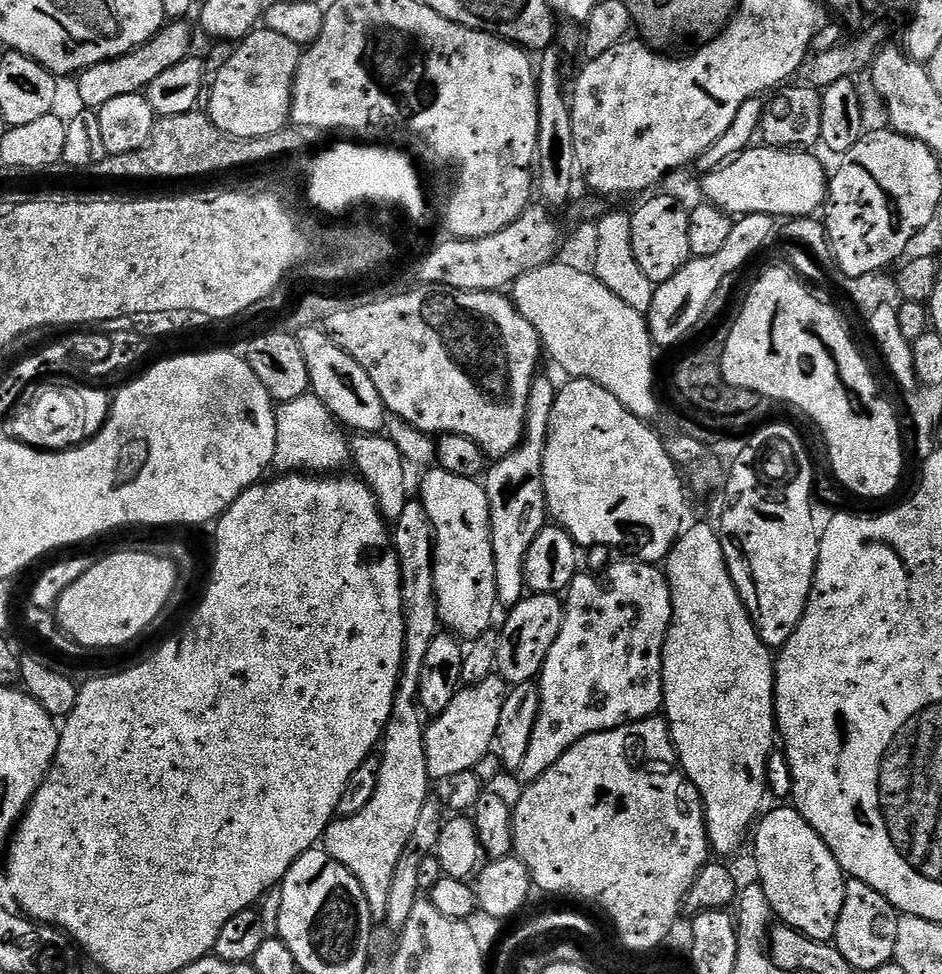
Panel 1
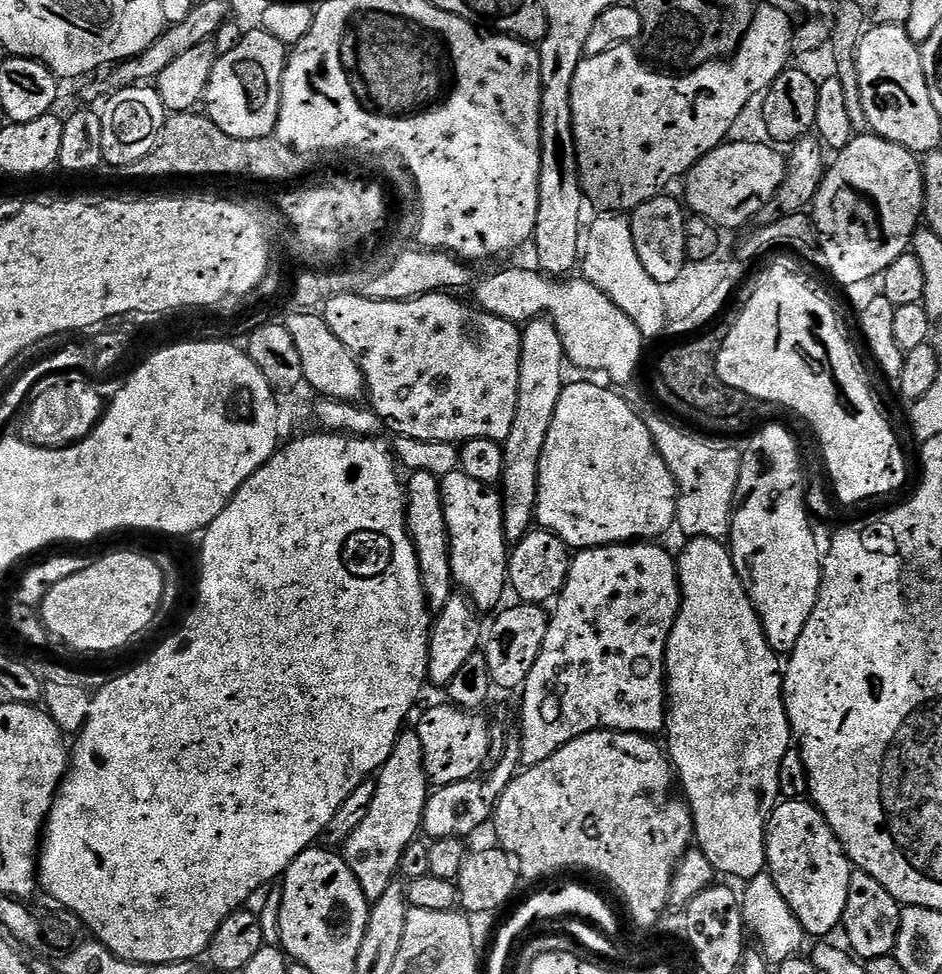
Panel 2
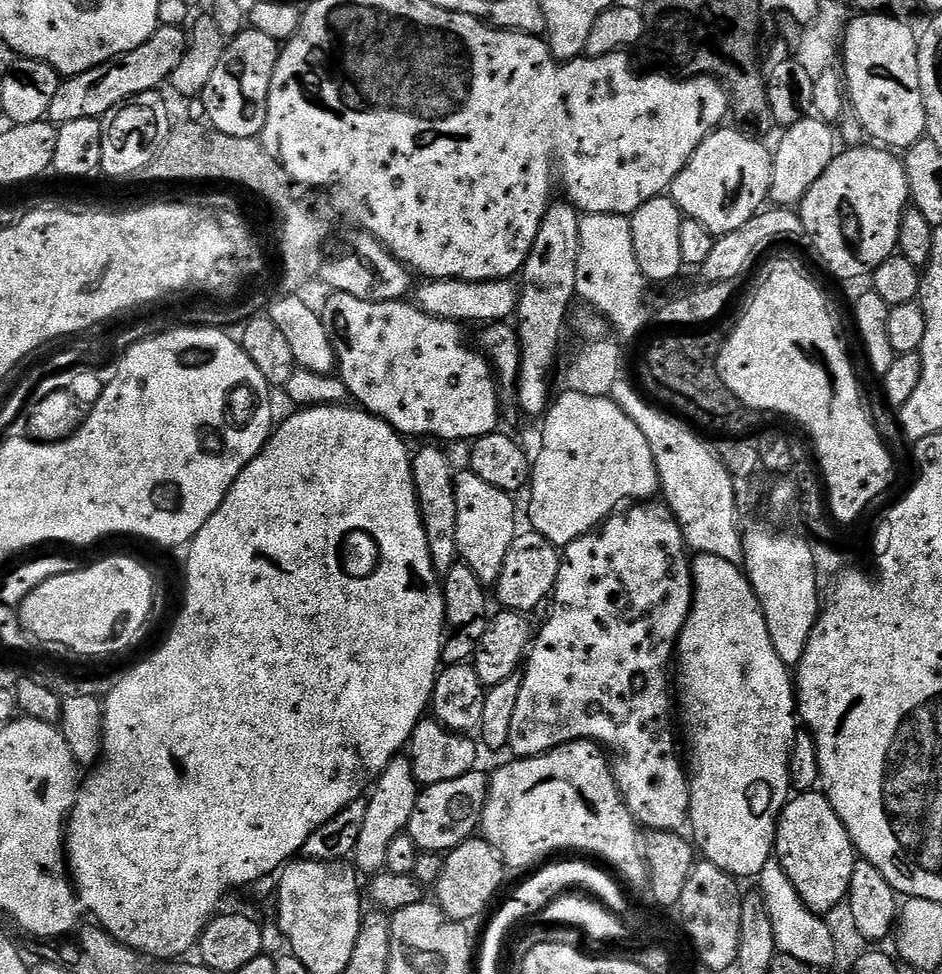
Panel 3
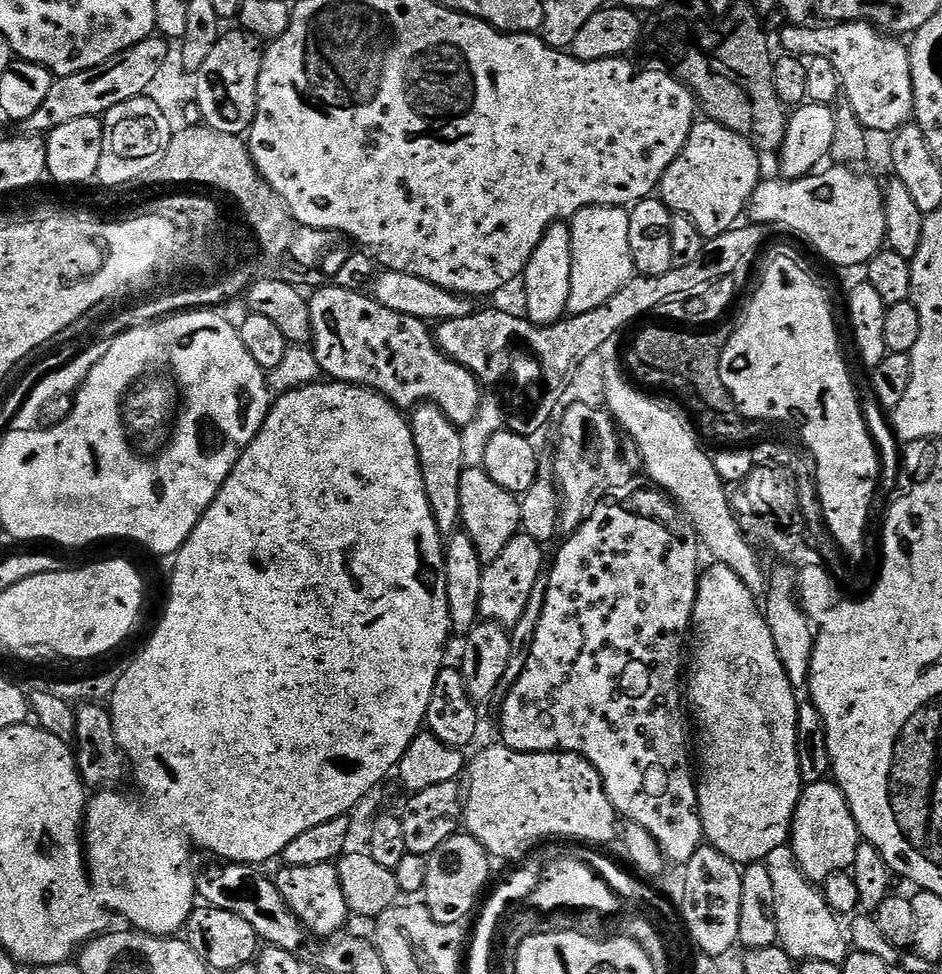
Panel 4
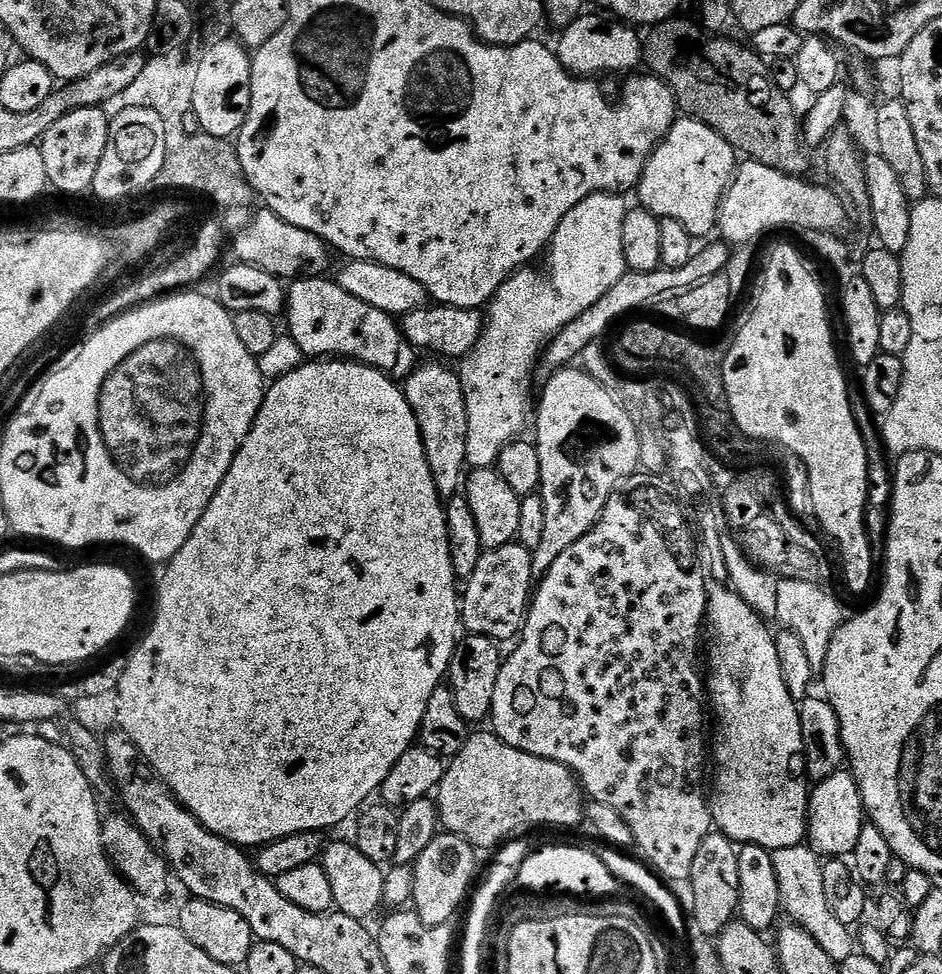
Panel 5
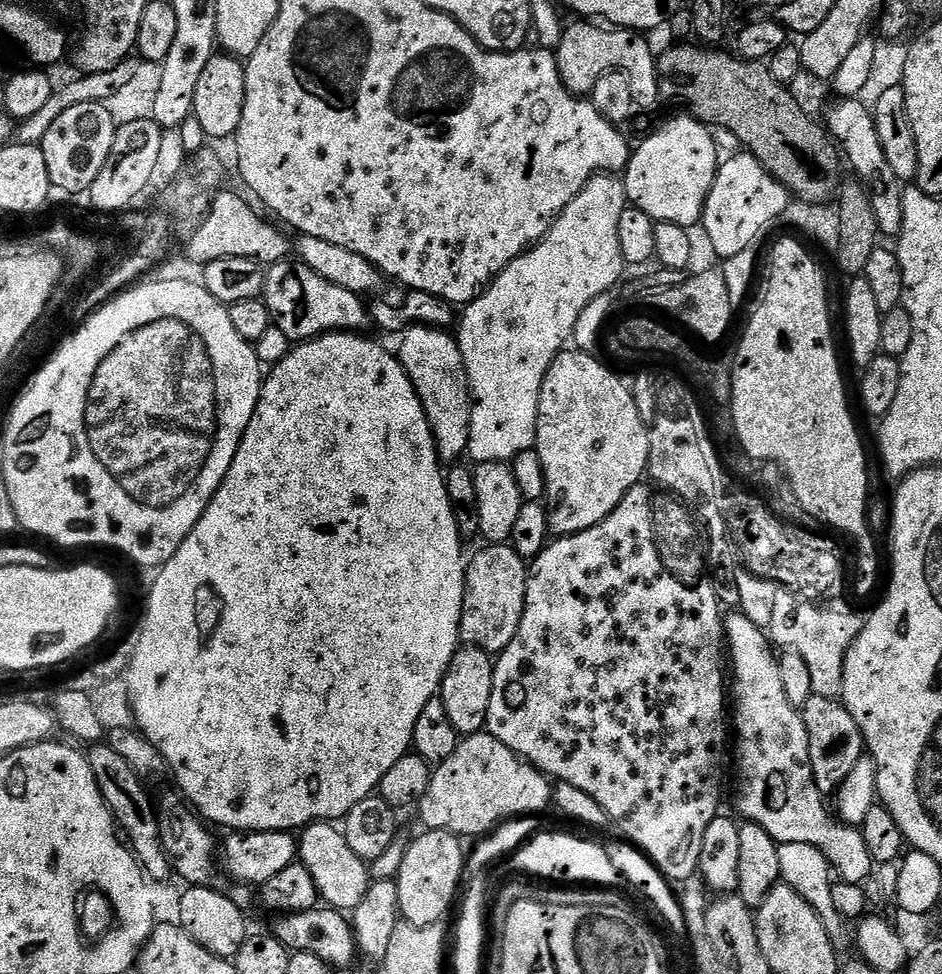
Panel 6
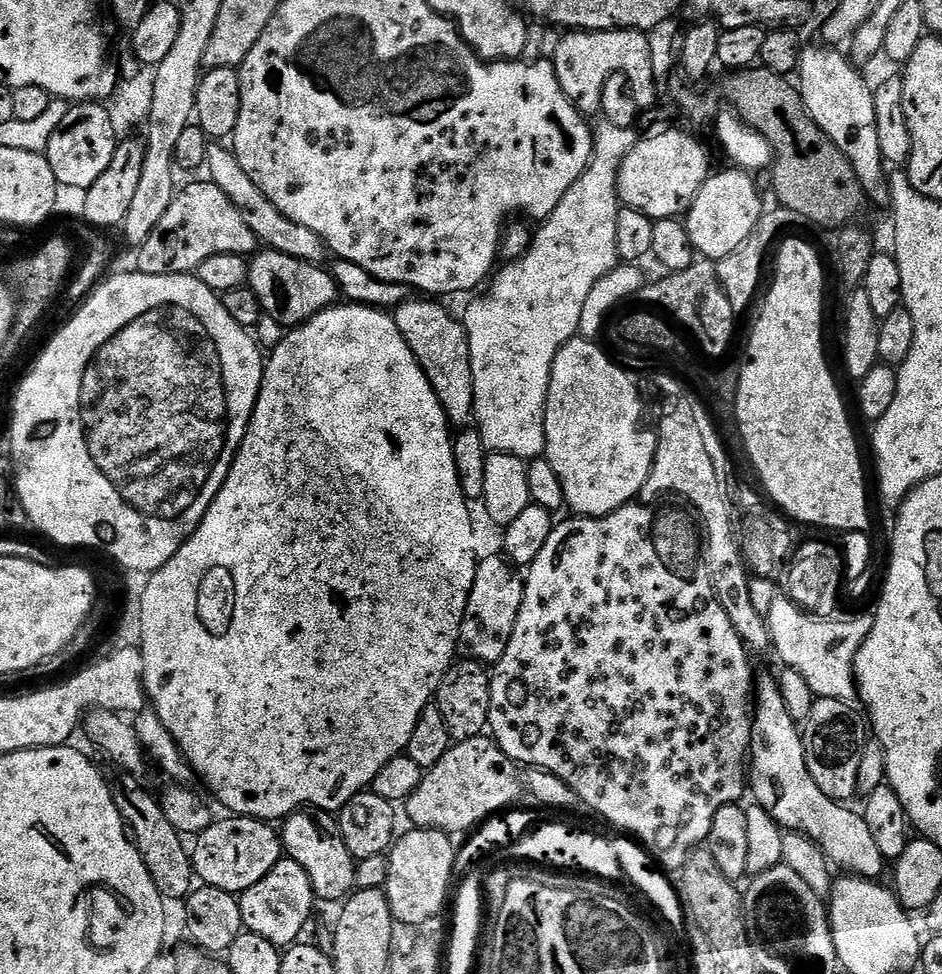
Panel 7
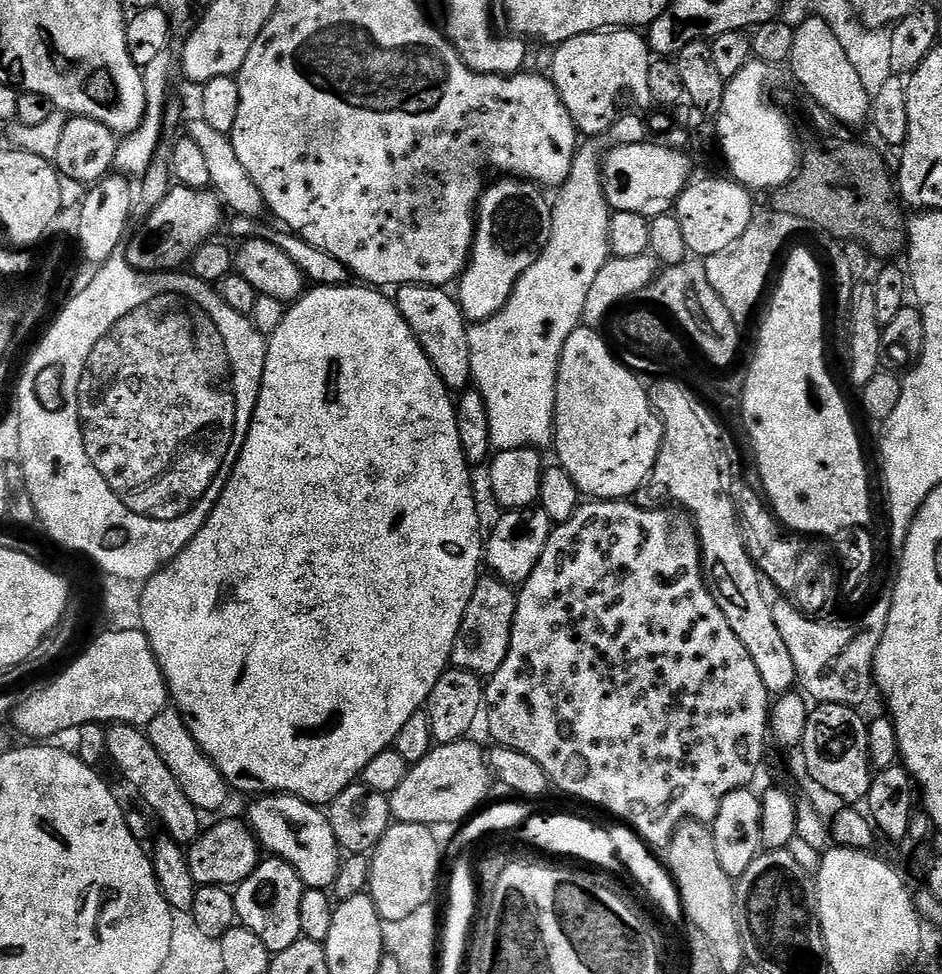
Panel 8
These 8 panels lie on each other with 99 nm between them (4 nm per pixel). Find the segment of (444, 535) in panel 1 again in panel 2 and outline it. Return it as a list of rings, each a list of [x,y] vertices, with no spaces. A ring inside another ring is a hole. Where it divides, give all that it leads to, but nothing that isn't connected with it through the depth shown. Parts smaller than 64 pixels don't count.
[[[462,471],[446,474],[440,482],[442,506],[446,510],[446,526],[450,534],[450,570],[453,581],[460,584],[469,600],[481,613],[501,607],[500,599],[508,583],[509,541],[504,539],[504,502],[491,484],[477,482]]]

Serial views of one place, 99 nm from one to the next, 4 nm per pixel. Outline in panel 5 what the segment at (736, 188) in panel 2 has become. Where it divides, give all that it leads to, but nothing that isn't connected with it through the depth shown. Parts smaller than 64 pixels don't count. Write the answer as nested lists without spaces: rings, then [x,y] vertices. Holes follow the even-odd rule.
[[[677,119],[646,162],[638,185],[639,207],[661,220],[678,218],[694,237],[708,236],[717,231],[720,203],[732,184],[737,167],[738,153],[722,134],[701,120]]]

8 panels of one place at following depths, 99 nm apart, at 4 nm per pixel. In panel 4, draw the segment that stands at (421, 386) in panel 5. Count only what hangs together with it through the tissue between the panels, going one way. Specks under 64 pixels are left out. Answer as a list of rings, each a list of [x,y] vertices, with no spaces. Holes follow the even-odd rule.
[[[427,402],[411,409],[410,423],[422,466],[422,480],[426,482],[426,496],[430,498],[430,510],[434,514],[440,535],[447,538],[461,527],[462,494],[460,487],[465,469],[462,454],[463,431],[437,404]]]

